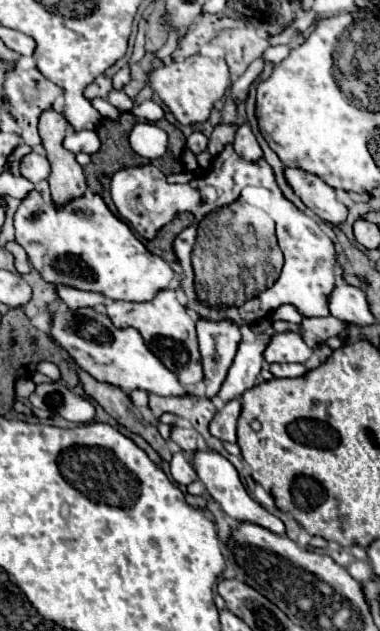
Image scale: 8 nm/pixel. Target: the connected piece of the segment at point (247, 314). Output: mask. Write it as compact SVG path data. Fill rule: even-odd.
M285 200L283 204L283 222L277 222L277 240L279 240L279 248L285 256L285 264L283 270L277 278L277 282L263 290L257 298L247 300L243 306L239 308L225 308L225 310L209 310L207 306L197 302L197 293L194 287L194 274L191 270L191 248L195 244L195 226L185 228L173 242L175 254L177 254L177 262L181 264L183 278L181 278L181 289L188 298L187 306L197 312L197 316L201 316L203 320L211 320L211 322L219 322L219 320L233 320L237 326L249 326L253 322L257 322L259 318L265 318L267 314L271 314L275 308L279 308L281 304L293 304L299 308L299 312L305 318L321 318L321 316L329 316L329 294L333 292L335 286L335 248L331 238L321 230L319 222L315 220L315 216L305 214L301 210L297 210L291 202Z

